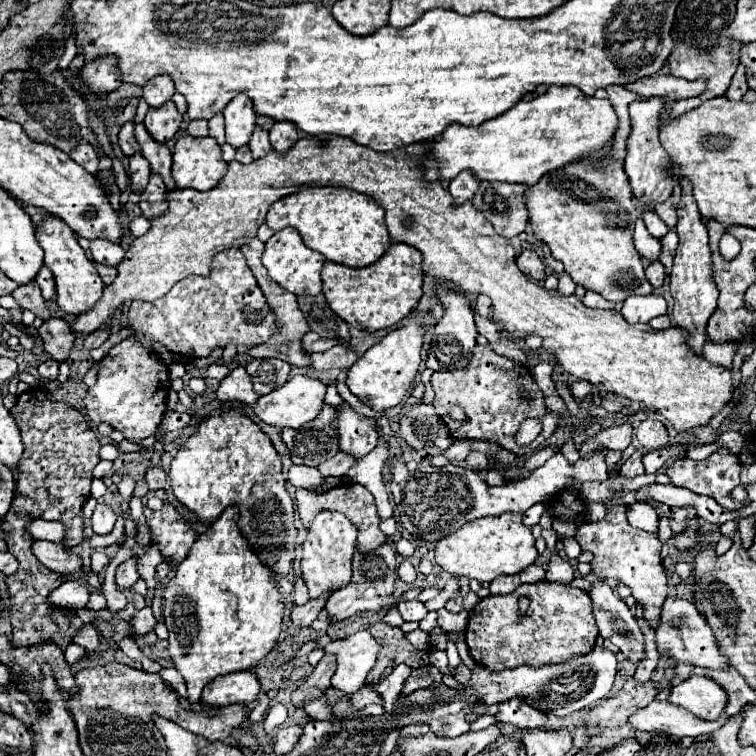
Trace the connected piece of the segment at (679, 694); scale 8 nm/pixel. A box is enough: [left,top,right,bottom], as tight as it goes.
[669,676,727,720]

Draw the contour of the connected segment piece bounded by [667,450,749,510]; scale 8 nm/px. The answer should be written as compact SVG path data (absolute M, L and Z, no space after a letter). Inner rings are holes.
M717 450L715 454L711 454L709 458L701 460L701 462L693 462L691 458L679 458L675 464L671 464L667 468L667 476L671 478L671 484L675 486L681 486L681 488L689 488L689 490L695 490L697 494L705 494L705 496L711 496L715 498L723 508L727 510L735 510L735 508L743 508L749 504L749 500L745 502L737 502L737 500L731 500L729 498L729 492L741 484L739 482L739 468L741 468L741 462L735 454L731 454L729 450Z

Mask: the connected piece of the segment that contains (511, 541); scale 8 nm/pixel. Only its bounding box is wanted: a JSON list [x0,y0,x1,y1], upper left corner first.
[435,514,537,582]

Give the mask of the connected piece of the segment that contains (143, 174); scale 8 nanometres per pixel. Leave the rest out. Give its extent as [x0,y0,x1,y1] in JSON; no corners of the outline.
[129,154,151,194]

